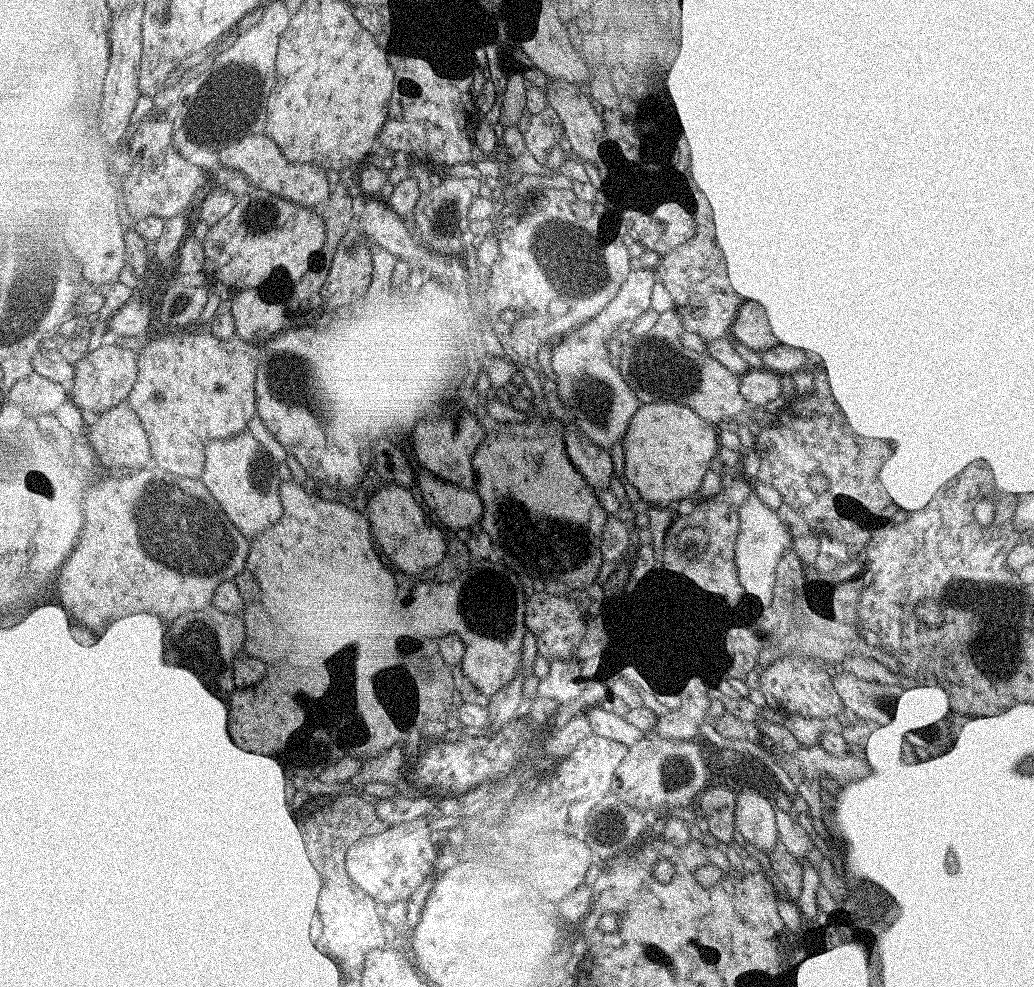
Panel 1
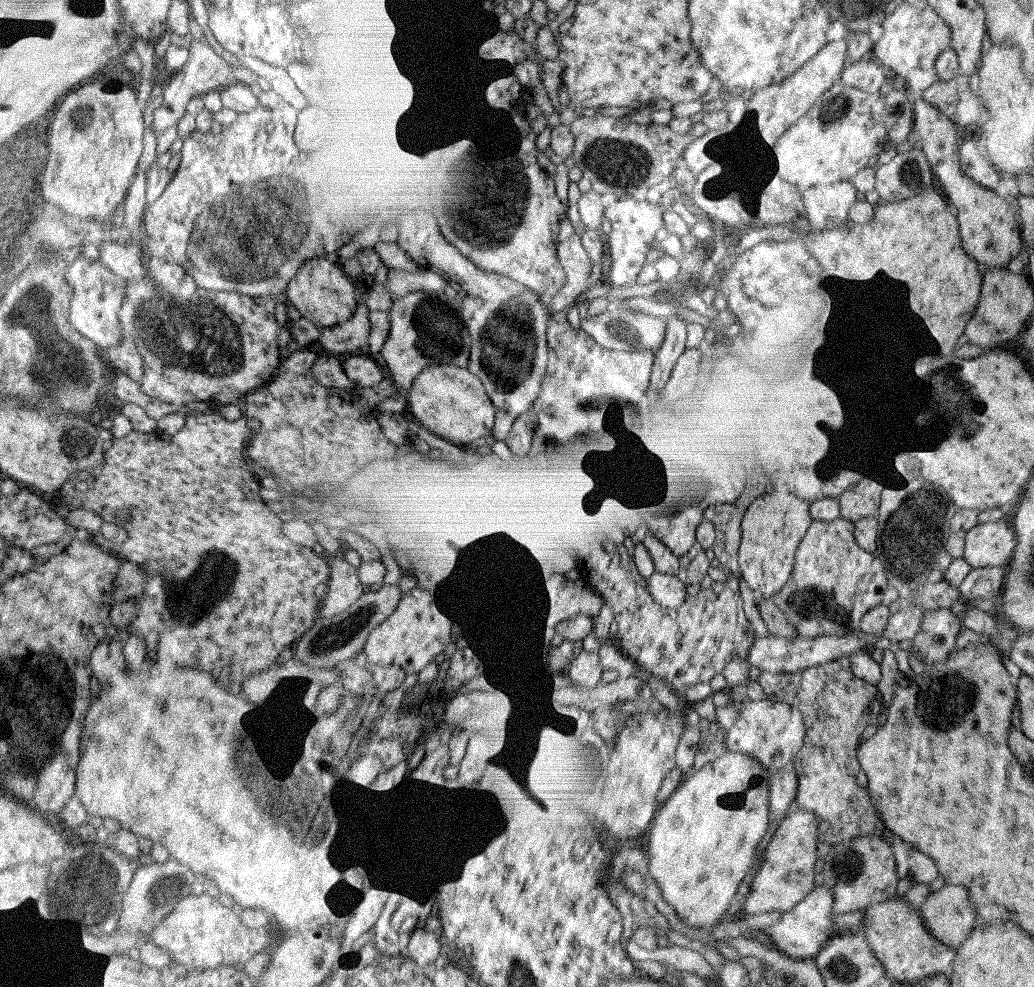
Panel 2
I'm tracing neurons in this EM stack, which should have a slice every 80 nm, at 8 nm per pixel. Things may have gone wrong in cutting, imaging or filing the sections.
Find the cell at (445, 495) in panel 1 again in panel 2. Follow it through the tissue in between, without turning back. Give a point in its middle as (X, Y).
(685, 376)

